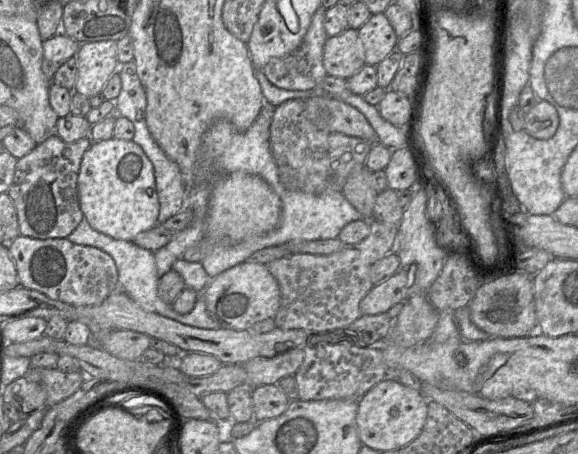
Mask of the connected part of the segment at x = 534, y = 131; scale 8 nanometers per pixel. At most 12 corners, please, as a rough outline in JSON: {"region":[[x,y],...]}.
{"region":[[539,100],[525,115],[524,130],[550,139],[558,125],[556,109]]}

